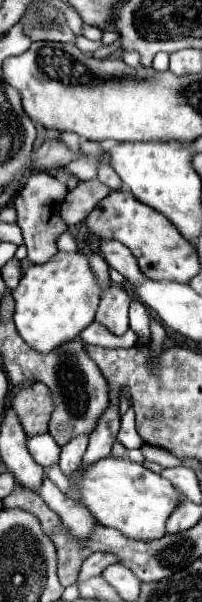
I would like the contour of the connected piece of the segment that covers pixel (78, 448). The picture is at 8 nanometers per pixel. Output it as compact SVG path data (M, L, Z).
M79 436L79 438L73 438L67 446L61 448L61 460L59 460L59 468L63 470L63 474L67 478L71 478L79 466L81 466L81 458L87 450L87 442L89 442L89 436Z

